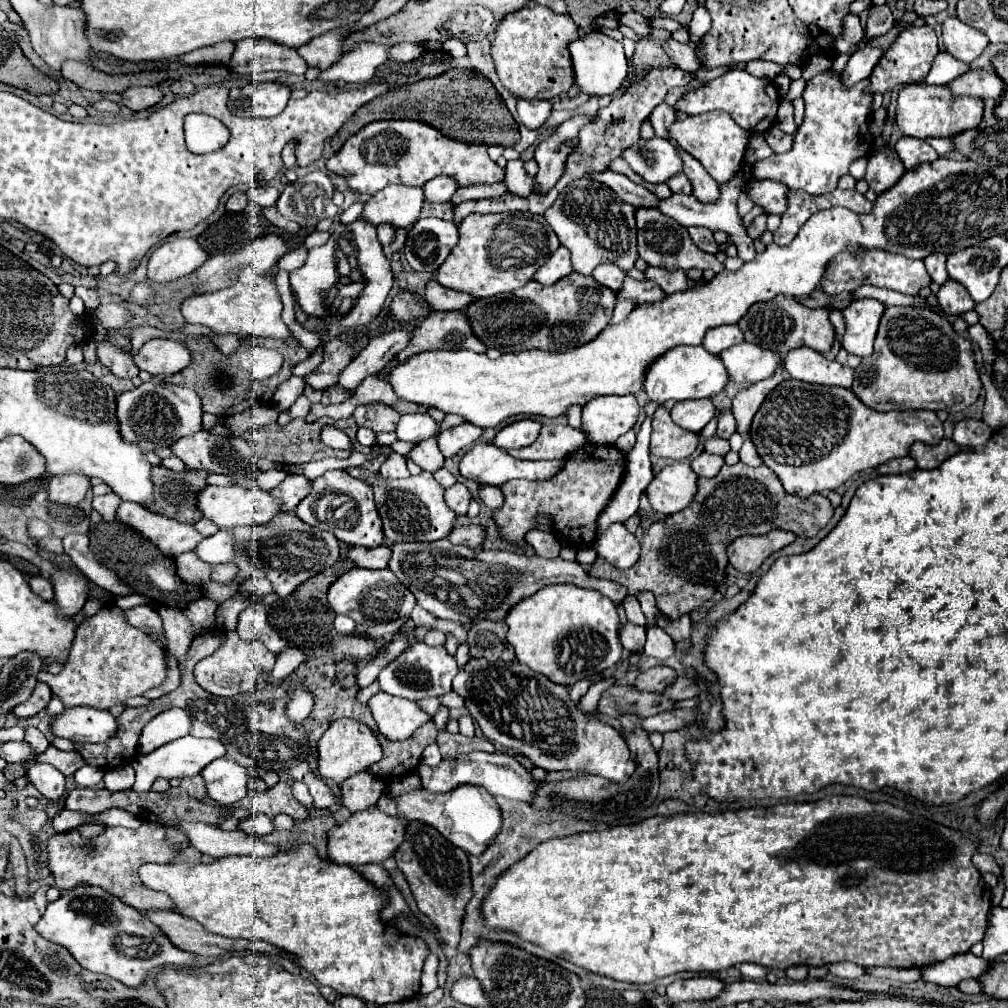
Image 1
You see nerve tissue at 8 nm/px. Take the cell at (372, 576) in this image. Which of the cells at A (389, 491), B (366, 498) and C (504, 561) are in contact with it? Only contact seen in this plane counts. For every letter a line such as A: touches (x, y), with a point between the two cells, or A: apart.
A: apart
B: apart
C: touches (402, 583)

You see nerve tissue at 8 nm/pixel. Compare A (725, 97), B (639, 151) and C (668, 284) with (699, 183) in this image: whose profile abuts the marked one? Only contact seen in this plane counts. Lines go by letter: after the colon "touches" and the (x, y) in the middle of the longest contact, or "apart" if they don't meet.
A: apart
B: touches (681, 160)
C: apart

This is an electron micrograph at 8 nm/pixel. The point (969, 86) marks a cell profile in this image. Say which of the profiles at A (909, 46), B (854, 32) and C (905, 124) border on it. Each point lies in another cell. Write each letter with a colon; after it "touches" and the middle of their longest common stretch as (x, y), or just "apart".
A: apart
B: apart
C: touches (963, 95)

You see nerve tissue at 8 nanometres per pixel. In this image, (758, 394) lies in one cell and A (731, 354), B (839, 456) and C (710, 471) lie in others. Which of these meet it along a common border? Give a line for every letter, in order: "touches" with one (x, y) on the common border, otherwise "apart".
A: touches (764, 379)
B: touches (761, 404)
C: apart

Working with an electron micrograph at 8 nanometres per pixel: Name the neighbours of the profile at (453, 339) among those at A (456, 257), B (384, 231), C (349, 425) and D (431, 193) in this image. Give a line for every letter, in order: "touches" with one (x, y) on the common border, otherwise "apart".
A: apart
B: apart
C: apart
D: apart

